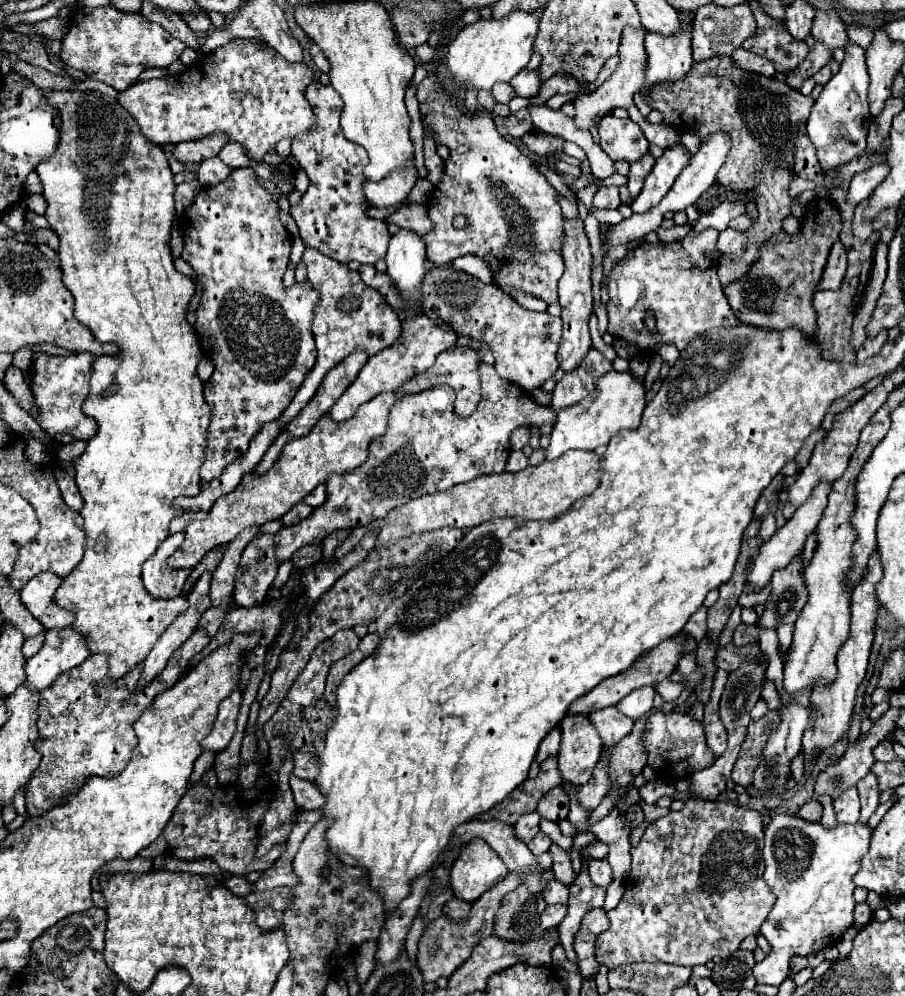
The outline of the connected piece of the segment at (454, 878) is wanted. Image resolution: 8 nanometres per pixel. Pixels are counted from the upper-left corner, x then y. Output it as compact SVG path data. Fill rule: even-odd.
M473 839L451 867L451 889L455 897L473 903L507 873L499 855L483 839Z

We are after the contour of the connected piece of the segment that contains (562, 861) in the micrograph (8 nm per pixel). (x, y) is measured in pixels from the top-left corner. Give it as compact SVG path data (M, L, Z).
M551 845L551 855L553 855L553 873L555 873L555 879L559 883L563 883L565 887L569 887L575 879L575 869L571 867L571 859L567 855L567 851L563 851L561 847L557 845Z

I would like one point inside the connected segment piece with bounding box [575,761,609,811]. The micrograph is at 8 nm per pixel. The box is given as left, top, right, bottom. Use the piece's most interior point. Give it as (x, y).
(589, 796)

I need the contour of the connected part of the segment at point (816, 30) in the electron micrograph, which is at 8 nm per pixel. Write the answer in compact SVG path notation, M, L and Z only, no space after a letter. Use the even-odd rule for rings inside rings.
M829 7L829 9L819 9L815 13L815 21L813 21L811 35L815 39L821 39L827 47L835 49L835 47L843 47L849 41L845 29L847 27L841 21L839 11L835 7Z

